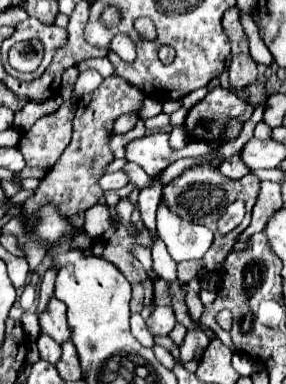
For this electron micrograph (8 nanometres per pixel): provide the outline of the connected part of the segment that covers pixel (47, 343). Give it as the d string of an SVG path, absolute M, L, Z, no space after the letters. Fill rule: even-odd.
M40 333L36 345L38 345L38 349L40 349L40 357L42 357L42 359L46 359L46 361L50 361L50 363L56 363L56 361L60 359L60 345L58 345L52 337Z

